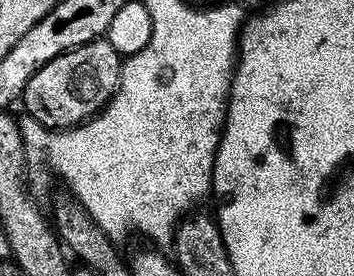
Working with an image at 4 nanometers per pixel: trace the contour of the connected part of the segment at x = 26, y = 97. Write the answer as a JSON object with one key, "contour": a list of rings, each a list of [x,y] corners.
{"contour":[[[108,39],[89,41],[86,45],[75,47],[55,59],[51,63],[43,63],[31,79],[27,79],[27,87],[22,91],[19,98],[20,104],[25,104],[24,112],[34,117],[38,123],[48,129],[69,129],[72,125],[80,125],[90,117],[100,113],[105,104],[112,99],[117,84],[121,78],[121,63],[123,57],[117,53],[115,47]]]}

